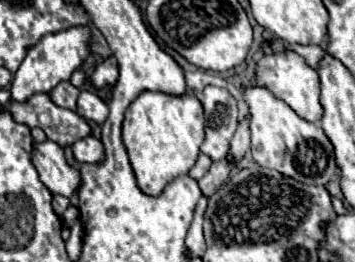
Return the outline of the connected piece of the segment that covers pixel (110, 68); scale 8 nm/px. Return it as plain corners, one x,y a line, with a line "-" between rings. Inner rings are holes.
108,56
92,74
92,84
96,88
104,88
104,86
114,86
118,80
118,68
116,68
116,58

